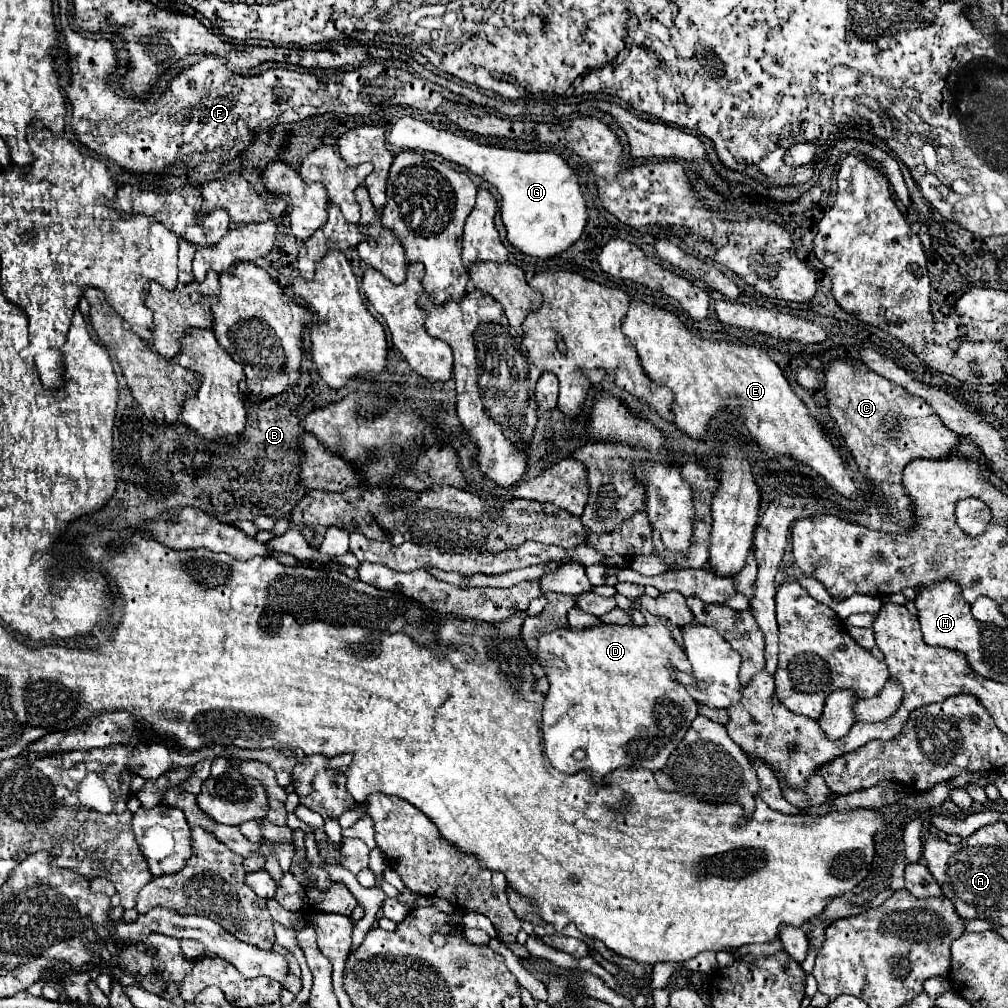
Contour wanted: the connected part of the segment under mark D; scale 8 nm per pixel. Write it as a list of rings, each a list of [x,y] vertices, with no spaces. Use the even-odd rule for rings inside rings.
[[[655,623],[655,625],[593,625],[593,627],[583,627],[583,629],[573,629],[573,627],[561,627],[555,629],[551,633],[545,633],[537,639],[537,659],[541,663],[541,667],[545,669],[545,677],[549,679],[549,693],[545,695],[545,703],[543,703],[543,739],[545,739],[545,753],[551,761],[551,765],[561,771],[561,773],[575,773],[575,771],[588,771],[593,777],[605,777],[607,773],[612,772],[625,765],[631,767],[643,767],[649,771],[657,771],[663,769],[671,751],[677,747],[679,739],[683,739],[683,735],[687,733],[687,727],[691,725],[691,721],[697,717],[697,701],[685,691],[685,687],[675,679],[673,669],[681,669],[687,671],[687,659],[683,659],[683,651],[681,647],[673,641],[669,629],[663,623]],[[575,749],[585,749],[587,751],[587,759],[585,761],[575,761],[573,759],[573,751]]]

